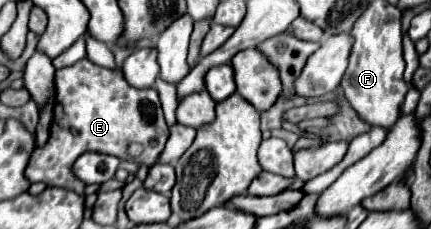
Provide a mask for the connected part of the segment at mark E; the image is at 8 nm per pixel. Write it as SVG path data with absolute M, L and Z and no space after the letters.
M83 58L75 66L61 68L55 72L55 110L51 136L45 146L37 146L31 152L31 158L25 168L25 178L29 182L45 182L47 186L57 186L83 194L85 184L79 182L71 172L73 162L83 152L101 152L117 158L131 158L127 154L127 148L129 144L137 142L143 144L145 150L131 160L141 166L153 166L157 164L167 138L169 128L163 118L157 90L137 90L125 82L121 70L109 70L93 64L89 58Z

